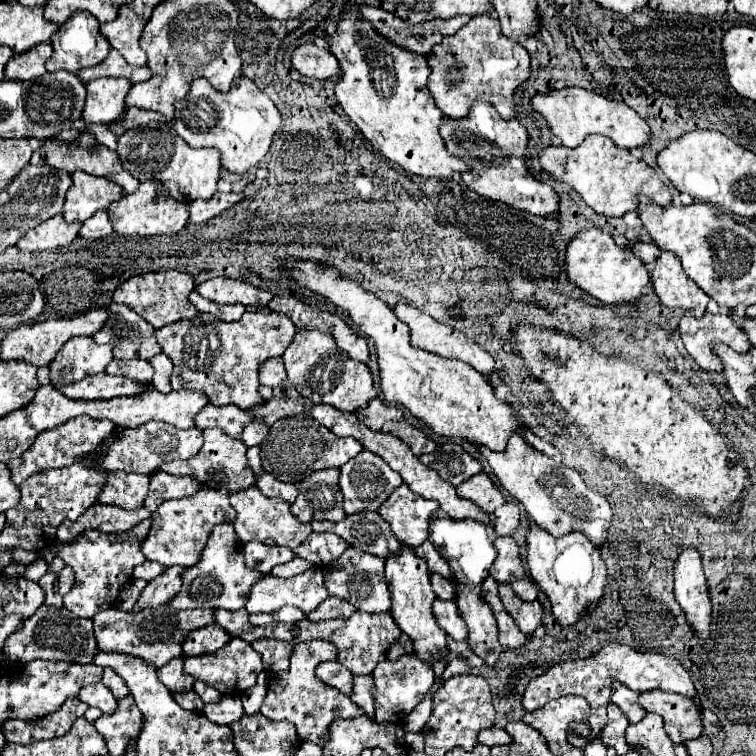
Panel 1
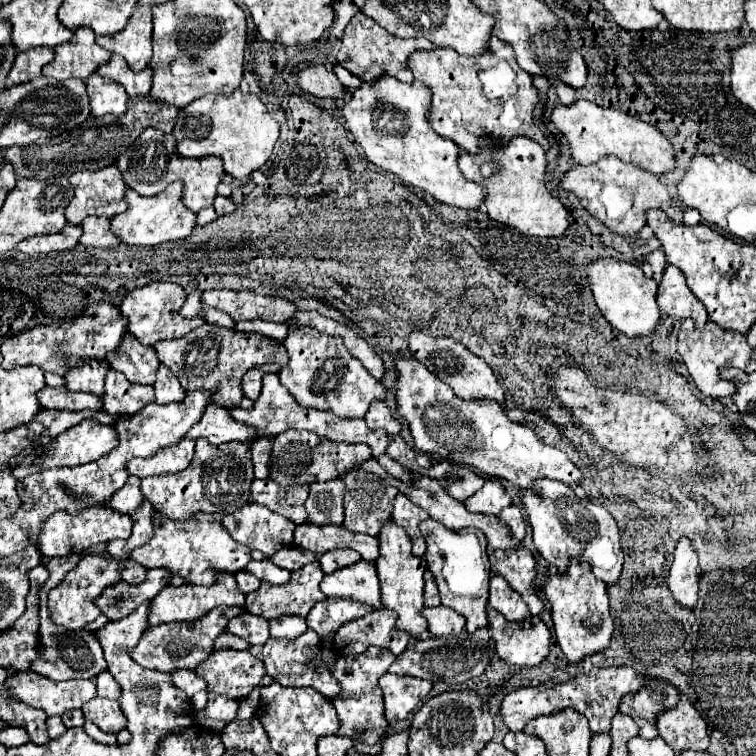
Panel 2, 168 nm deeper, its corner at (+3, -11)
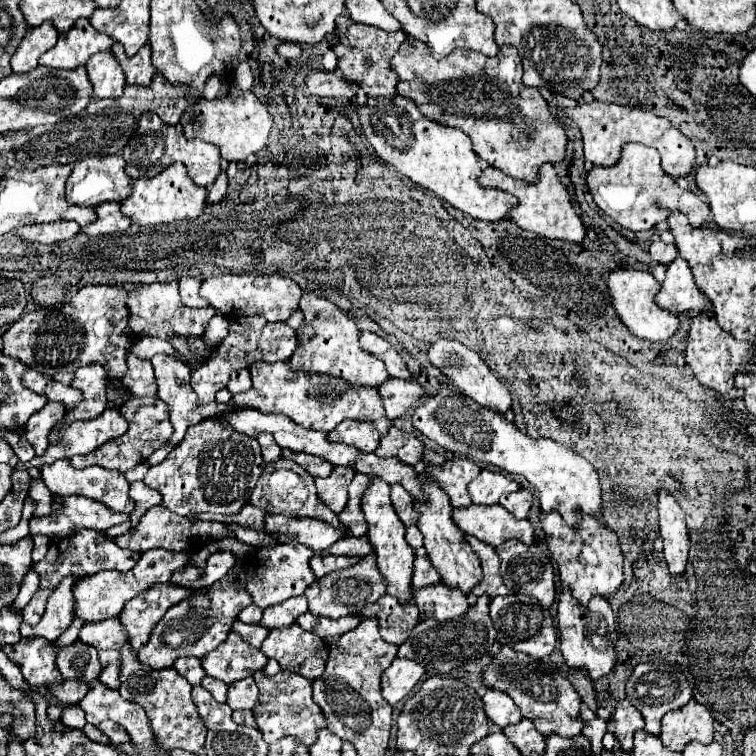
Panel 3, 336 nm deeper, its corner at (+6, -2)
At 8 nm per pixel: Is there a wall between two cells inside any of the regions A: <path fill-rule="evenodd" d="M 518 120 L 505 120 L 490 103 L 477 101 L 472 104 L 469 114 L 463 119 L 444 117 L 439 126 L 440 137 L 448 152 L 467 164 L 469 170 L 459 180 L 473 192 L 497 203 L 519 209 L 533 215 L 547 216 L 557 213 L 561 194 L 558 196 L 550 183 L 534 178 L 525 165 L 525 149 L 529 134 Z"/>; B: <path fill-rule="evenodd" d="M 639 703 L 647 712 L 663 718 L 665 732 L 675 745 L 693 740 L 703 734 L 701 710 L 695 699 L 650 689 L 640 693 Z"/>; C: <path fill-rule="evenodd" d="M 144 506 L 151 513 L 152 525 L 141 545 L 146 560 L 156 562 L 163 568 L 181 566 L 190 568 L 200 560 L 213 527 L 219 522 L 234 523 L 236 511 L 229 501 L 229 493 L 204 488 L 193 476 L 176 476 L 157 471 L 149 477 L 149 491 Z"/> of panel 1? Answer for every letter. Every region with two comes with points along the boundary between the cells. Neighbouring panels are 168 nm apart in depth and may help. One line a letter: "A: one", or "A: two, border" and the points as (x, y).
A: one
B: one
C: two, border (203, 488), (190, 495), (167, 499), (154, 511), (150, 512)

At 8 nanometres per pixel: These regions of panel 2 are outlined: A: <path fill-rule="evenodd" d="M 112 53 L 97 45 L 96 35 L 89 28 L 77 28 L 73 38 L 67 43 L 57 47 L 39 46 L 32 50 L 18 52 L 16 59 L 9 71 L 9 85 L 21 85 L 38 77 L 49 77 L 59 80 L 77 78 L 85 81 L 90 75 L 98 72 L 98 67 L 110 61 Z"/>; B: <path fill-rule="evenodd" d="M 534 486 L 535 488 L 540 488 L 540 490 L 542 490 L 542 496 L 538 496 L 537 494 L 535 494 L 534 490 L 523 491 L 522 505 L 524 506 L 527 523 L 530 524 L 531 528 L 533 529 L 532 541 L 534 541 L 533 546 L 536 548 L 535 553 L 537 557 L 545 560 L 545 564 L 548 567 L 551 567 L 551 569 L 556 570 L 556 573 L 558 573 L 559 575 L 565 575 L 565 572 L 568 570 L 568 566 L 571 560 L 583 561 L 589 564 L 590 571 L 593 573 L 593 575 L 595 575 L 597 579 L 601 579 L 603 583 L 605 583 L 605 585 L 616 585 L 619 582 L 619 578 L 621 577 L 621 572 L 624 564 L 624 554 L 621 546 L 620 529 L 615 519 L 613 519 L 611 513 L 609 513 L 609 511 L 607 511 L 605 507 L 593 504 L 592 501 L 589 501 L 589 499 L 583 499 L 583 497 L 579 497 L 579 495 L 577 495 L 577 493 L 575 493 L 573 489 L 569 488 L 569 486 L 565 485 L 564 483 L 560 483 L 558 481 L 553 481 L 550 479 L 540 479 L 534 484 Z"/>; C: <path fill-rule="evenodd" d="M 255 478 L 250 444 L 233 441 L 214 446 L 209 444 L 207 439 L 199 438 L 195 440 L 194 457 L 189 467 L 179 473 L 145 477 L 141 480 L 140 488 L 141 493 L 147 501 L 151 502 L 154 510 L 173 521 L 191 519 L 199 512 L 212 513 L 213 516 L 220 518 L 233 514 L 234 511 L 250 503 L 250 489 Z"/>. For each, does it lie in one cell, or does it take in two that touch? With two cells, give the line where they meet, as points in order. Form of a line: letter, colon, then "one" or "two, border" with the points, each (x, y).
A: two, border (54, 48), (52, 59), (41, 69), (42, 75)
B: one
C: one

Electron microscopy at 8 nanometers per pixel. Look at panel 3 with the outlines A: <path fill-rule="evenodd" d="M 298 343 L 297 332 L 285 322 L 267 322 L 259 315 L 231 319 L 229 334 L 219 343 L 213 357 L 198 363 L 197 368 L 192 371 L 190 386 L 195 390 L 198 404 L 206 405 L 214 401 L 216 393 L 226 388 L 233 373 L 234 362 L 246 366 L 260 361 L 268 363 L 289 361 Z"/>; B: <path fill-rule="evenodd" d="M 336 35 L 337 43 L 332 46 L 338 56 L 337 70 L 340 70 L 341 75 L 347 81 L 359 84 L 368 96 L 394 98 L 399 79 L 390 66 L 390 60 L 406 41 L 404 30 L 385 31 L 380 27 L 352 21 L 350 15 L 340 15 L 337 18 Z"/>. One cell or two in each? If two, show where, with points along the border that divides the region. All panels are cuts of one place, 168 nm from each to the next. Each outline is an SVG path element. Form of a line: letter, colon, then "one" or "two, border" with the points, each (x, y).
A: one
B: one

